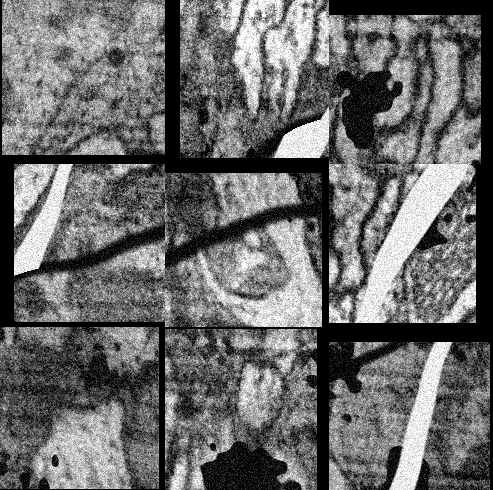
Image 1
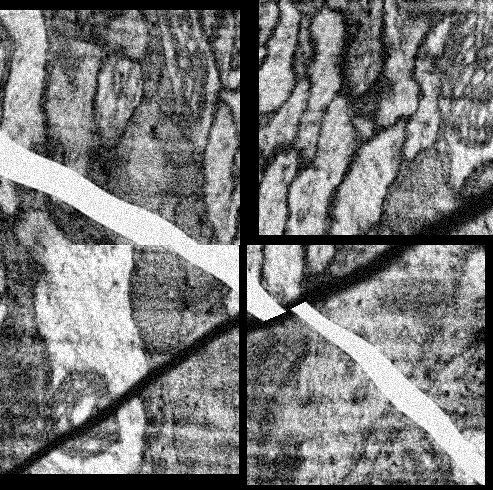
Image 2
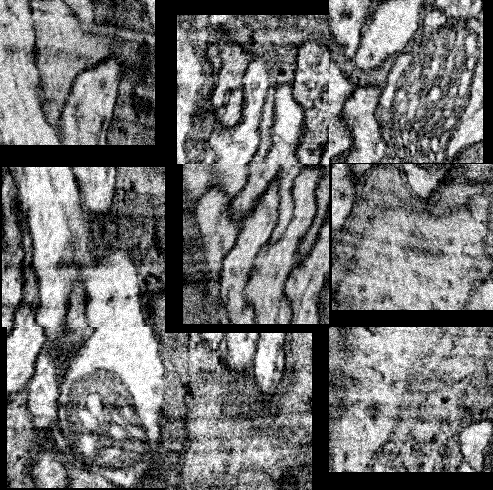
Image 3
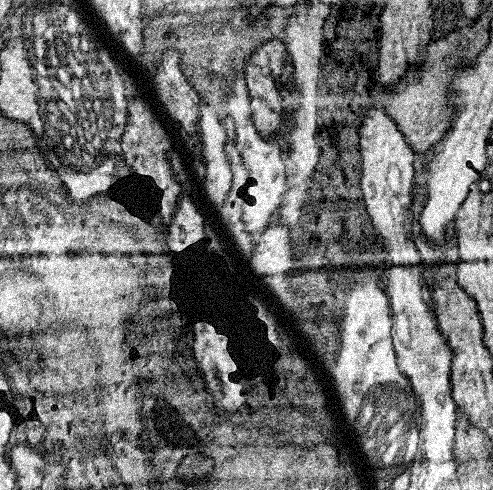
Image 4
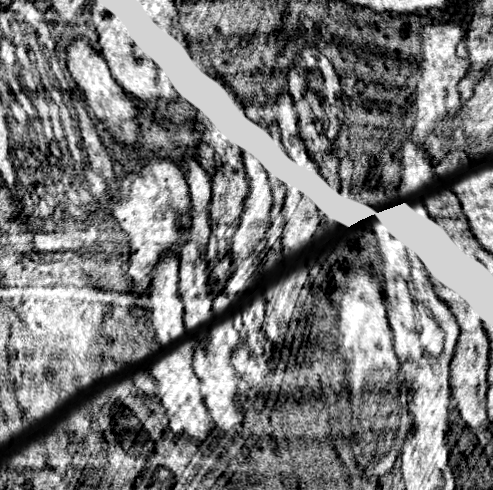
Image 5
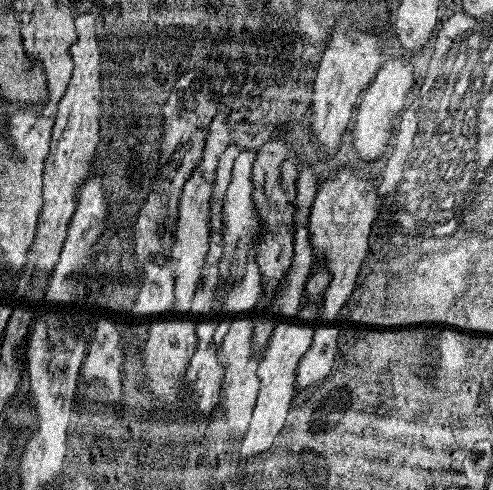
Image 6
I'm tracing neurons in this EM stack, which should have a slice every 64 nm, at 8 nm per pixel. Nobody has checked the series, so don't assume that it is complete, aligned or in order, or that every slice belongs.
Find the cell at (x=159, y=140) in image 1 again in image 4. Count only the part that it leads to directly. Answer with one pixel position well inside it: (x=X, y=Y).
(x=28, y=465)

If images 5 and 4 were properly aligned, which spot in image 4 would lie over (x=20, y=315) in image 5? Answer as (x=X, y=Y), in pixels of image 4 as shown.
(x=49, y=282)

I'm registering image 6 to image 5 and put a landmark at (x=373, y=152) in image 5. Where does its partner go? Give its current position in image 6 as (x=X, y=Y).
(x=138, y=147)

